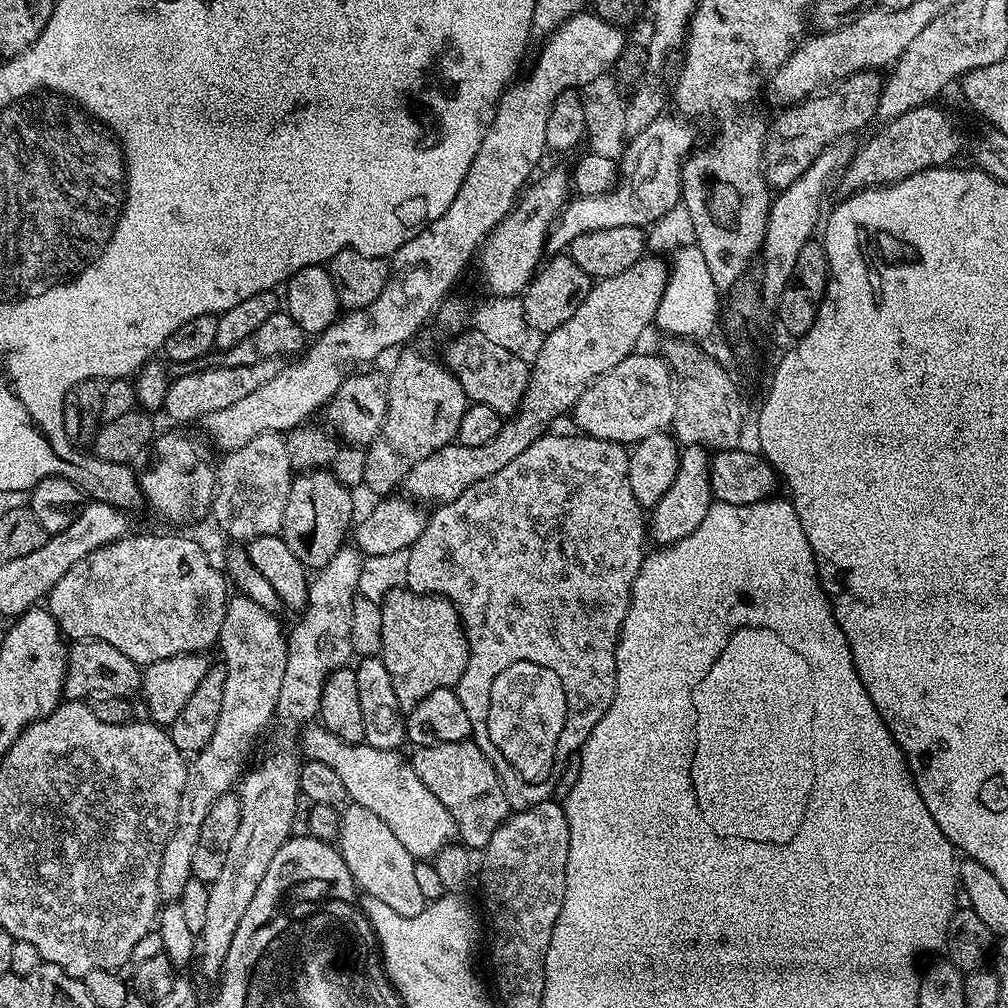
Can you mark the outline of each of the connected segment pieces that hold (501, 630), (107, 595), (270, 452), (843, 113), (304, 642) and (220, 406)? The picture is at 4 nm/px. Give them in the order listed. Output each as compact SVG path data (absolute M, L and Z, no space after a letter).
M545 434L526 446L514 462L508 463L498 474L490 474L482 482L470 486L458 498L441 503L436 513L427 517L427 524L421 536L412 547L410 554L410 570L408 571L407 587L413 592L445 596L456 606L460 615L460 622L464 626L464 633L468 639L468 661L466 670L462 670L462 678L456 683L458 702L462 702L466 710L466 718L470 718L471 741L486 753L493 751L491 740L487 734L487 710L490 706L490 692L499 672L505 670L511 663L529 660L549 667L558 674L566 696L565 726L558 736L555 767L562 769L570 758L570 754L579 752L584 743L590 738L594 726L602 722L606 710L610 710L610 702L614 702L616 689L616 643L620 641L620 627L628 613L632 601L632 587L640 573L640 567L646 555L644 536L646 540L646 512L641 508L638 498L634 498L634 490L630 490L630 474L628 473L629 449L625 445L617 444L614 440L599 440L587 434L576 436L552 436Z
M125 534L119 540L115 540L109 544L103 544L98 550L86 554L86 558L74 562L74 566L70 566L70 570L66 570L66 574L62 574L62 578L58 578L58 582L52 587L52 591L46 597L46 607L56 620L56 625L59 626L61 633L72 642L77 640L110 642L110 646L114 646L114 650L122 650L122 654L126 654L126 658L130 658L135 664L141 666L153 664L162 658L185 656L191 652L207 653L209 651L207 648L211 644L213 647L219 641L220 631L222 630L222 618L224 617L224 611L230 599L230 584L226 579L225 573L219 567L216 569L212 565L211 558L204 553L203 546L198 541L191 540L188 536L132 535Z
M279 432L258 434L246 442L238 450L227 453L224 461L215 465L216 469L216 496L212 500L211 519L216 519L216 524L228 536L233 536L233 541L247 542L259 536L275 536L284 527L286 514L286 498L290 498L290 486L294 479L294 469L290 462L290 454L286 450L284 436Z
M879 71L856 72L839 81L835 87L823 94L810 96L798 104L789 104L783 110L777 111L780 113L777 114L776 121L774 119L771 121L768 136L764 139L764 178L768 182L769 189L789 188L799 176L806 174L810 162L814 162L814 158L818 158L818 154L822 154L828 146L851 137L853 135L851 132L866 127L871 120L875 121L876 107L882 89L884 89L884 80Z
M345 546L311 577L308 602L300 621L287 637L288 657L282 690L278 690L276 716L288 724L307 725L317 719L326 678L337 668L345 667L354 653L350 642L350 618L358 595L358 578L362 575L365 557L355 547Z
M279 359L259 360L250 366L207 366L200 368L197 372L188 372L169 383L166 390L166 398L162 409L172 420L180 424L188 424L191 420L201 421L209 416L214 410L226 410L226 406L234 406L241 398L254 394L258 386L266 386L280 372L282 367Z

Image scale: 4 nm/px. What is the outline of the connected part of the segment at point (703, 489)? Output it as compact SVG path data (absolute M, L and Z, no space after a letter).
M685 444L679 449L679 453L680 461L674 474L674 482L670 482L670 490L662 494L662 498L650 512L650 536L651 539L653 536L660 546L676 544L694 530L698 530L698 526L702 526L702 518L706 518L714 502L710 486L712 462L709 449L702 444Z

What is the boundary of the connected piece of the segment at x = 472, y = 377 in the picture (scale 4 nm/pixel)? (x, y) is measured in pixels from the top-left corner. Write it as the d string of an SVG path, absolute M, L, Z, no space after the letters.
M464 330L457 336L460 337L450 341L444 348L444 367L449 368L460 379L462 390L471 403L490 406L498 410L501 418L511 417L519 409L524 397L530 364L505 347L490 342L485 335L475 330Z

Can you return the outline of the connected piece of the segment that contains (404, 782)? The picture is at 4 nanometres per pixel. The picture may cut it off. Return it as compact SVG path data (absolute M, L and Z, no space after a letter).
M319 722L309 723L301 732L304 733L300 736L301 745L299 744L299 747L302 752L302 747L304 747L303 755L309 760L326 762L326 766L330 766L330 770L335 770L338 778L342 778L345 797L351 803L368 808L370 814L378 814L378 818L382 818L382 822L386 822L386 826L390 826L390 830L394 830L394 836L402 842L402 846L408 848L408 853L413 858L435 858L444 847L453 843L456 836L456 823L448 817L446 806L442 806L438 802L438 798L434 798L434 794L430 794L430 790L426 790L422 778L418 778L418 774L414 774L411 763L405 757L403 760L399 751L378 750L363 742L351 744Z

